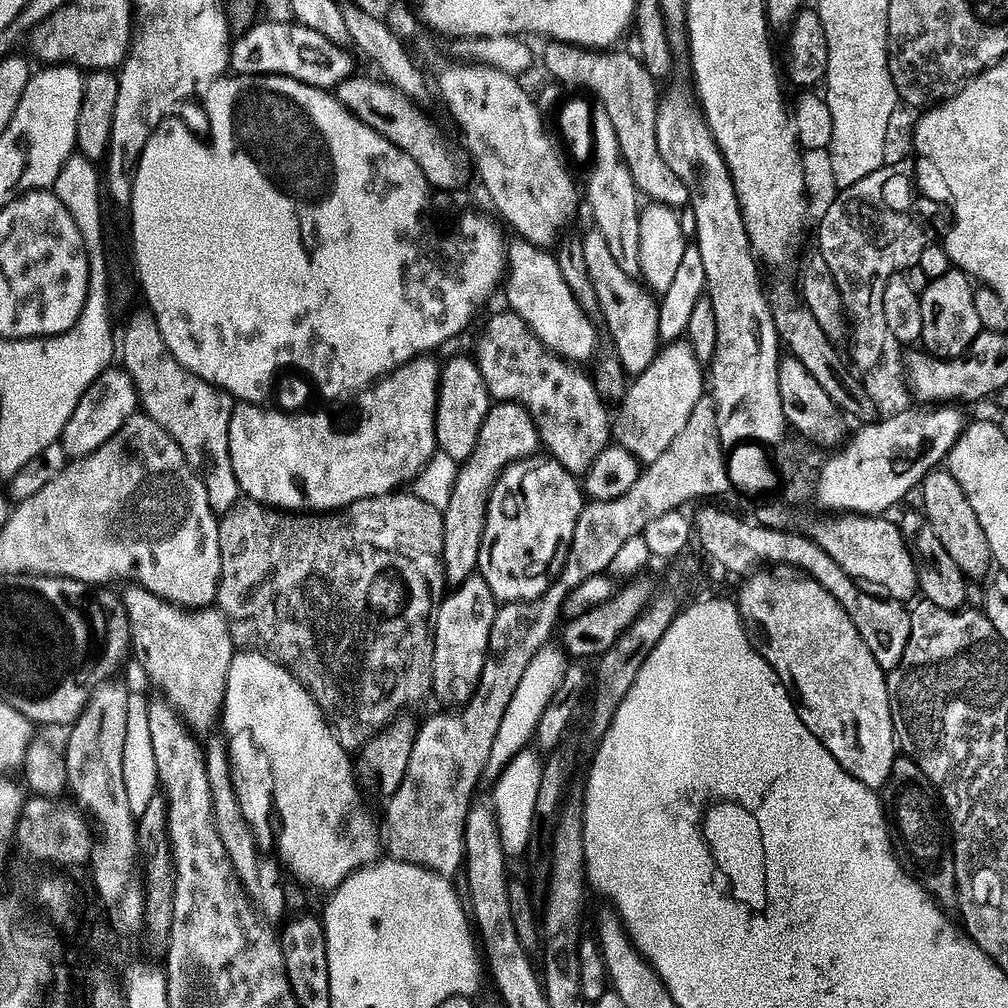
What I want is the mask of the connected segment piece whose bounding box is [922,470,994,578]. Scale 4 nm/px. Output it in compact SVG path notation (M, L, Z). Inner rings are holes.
M937 470L925 477L923 492L923 515L934 530L934 534L938 534L938 539L950 554L950 558L954 558L958 570L962 570L969 578L987 577L994 564L990 542L986 542L986 530L982 530L982 522L978 522L978 514L974 514L974 506L970 506L970 498L966 498L962 486L958 486L951 472Z

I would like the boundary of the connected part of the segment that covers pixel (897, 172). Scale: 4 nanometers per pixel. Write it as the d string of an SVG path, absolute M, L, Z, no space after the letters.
M915 163L896 164L893 168L892 165L886 166L878 174L870 174L870 178L862 178L862 182L854 182L854 186L839 193L824 220L819 221L818 224L823 267L832 275L832 280L840 291L846 320L851 325L852 360L864 374L878 366L884 359L883 346L890 339L886 326L886 310L882 310L882 298L886 294L886 286L895 276L907 273L909 269L919 265L922 250L926 250L930 243L923 222L916 217L917 189L908 183L904 176L917 179Z

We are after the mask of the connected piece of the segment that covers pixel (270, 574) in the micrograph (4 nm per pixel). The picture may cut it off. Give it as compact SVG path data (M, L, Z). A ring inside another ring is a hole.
M401 490L398 492L391 492L388 496L375 496L369 500L359 500L354 502L348 508L341 508L335 512L327 514L293 514L275 508L269 508L266 504L259 504L257 500L250 500L247 498L241 499L240 503L235 504L230 511L225 514L220 520L220 553L222 554L222 574L220 575L220 588L216 591L216 599L218 607L223 612L224 617L228 620L228 625L232 631L232 639L236 641L241 649L249 652L261 652L263 656L268 656L270 659L276 661L277 664L284 665L289 672L293 672L299 679L300 683L315 697L322 711L327 715L333 716L336 714L338 718L334 721L337 738L342 747L348 752L355 752L363 749L373 737L384 731L393 720L397 719L403 712L404 708L412 706L430 696L433 691L433 664L434 664L434 642L436 637L434 635L434 600L432 604L432 591L435 588L445 587L446 581L444 579L444 514L443 511L435 509L434 506L427 505L422 498L413 495L411 491ZM316 628L322 628L320 637L316 636Z

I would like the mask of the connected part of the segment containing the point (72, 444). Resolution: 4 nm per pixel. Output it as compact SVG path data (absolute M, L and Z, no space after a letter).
M111 368L102 373L83 396L74 410L60 439L65 454L70 460L88 457L100 449L139 411L137 388L128 372L122 368Z

